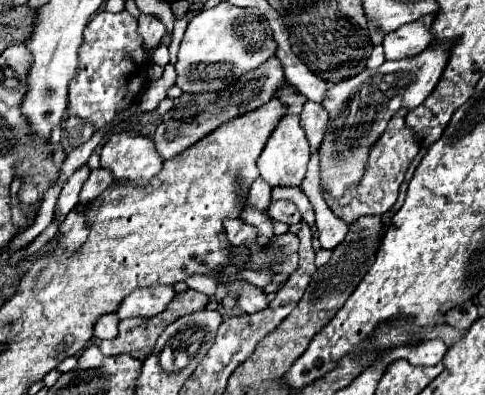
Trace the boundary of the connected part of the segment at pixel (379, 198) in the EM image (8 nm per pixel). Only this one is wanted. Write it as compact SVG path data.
M399 110L397 116L393 116L387 124L387 130L383 132L383 136L377 140L377 144L373 146L367 166L365 166L365 174L361 184L355 190L345 192L341 198L331 198L325 196L329 208L333 210L335 216L339 216L341 220L345 220L347 224L357 220L359 216L367 216L367 214L385 214L397 200L399 194L399 186L405 178L405 172L409 168L409 164L413 162L413 158L419 152L419 146L413 140L413 132L405 126L405 110Z

